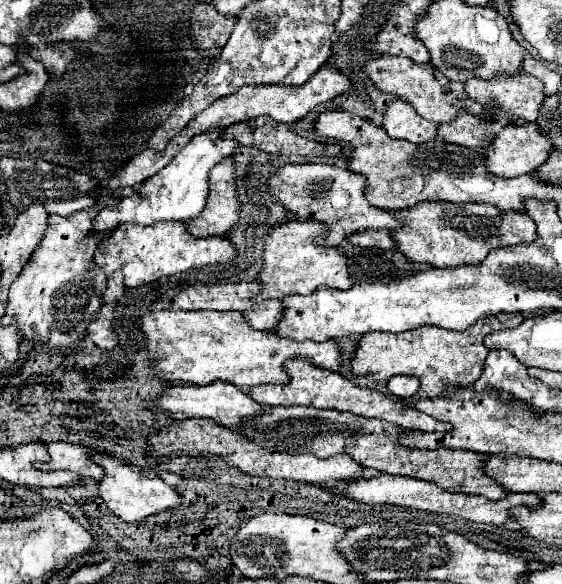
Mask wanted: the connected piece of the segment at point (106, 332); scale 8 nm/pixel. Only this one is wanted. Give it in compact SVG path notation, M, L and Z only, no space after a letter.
M95 317L87 327L87 335L99 349L105 349L105 351L111 351L119 345L119 337L111 327L111 321L105 317Z

